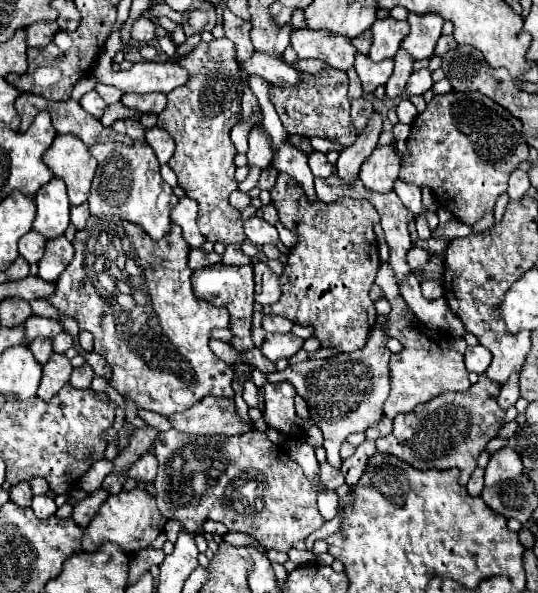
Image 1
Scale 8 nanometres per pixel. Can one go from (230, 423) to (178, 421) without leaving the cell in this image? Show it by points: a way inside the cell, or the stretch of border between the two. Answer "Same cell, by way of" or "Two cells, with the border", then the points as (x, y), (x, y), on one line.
Same cell, by way of (189, 429)

